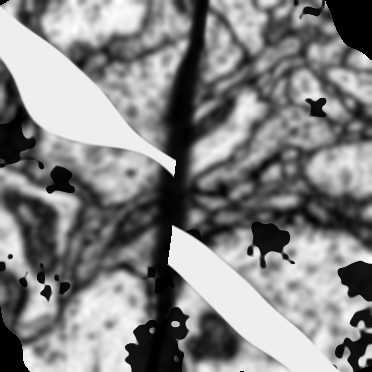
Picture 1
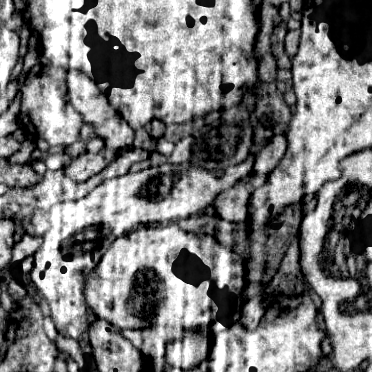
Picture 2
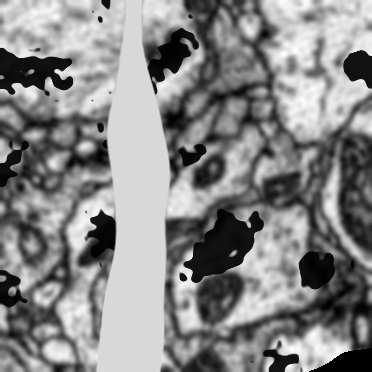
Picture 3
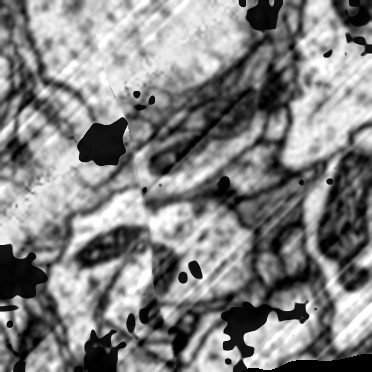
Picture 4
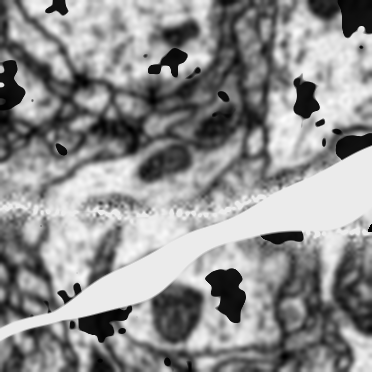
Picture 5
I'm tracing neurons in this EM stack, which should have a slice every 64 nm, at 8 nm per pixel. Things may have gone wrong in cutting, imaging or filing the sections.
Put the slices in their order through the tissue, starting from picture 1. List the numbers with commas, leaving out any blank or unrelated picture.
1, 3, 5, 4, 2

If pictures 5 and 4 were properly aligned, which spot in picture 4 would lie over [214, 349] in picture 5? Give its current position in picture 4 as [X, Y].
[196, 299]

